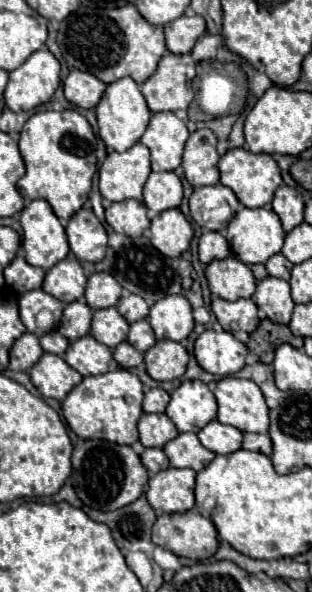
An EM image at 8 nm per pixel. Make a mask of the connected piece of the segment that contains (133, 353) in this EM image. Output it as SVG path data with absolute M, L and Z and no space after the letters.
M122 342L114 348L114 360L122 366L122 368L136 368L138 364L142 364L144 354L140 350L136 350L132 344Z

